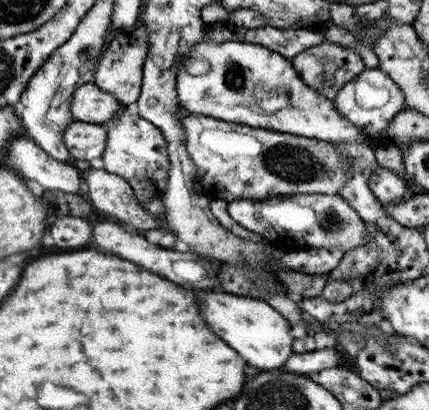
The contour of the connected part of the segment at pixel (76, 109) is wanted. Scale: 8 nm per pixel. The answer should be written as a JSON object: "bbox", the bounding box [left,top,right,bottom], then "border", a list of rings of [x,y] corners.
{"bbox":[71,82,124,125],"border":[[[85,82],[75,89],[71,102],[71,112],[75,121],[102,125],[124,108],[115,96],[101,90],[96,84]]]}

